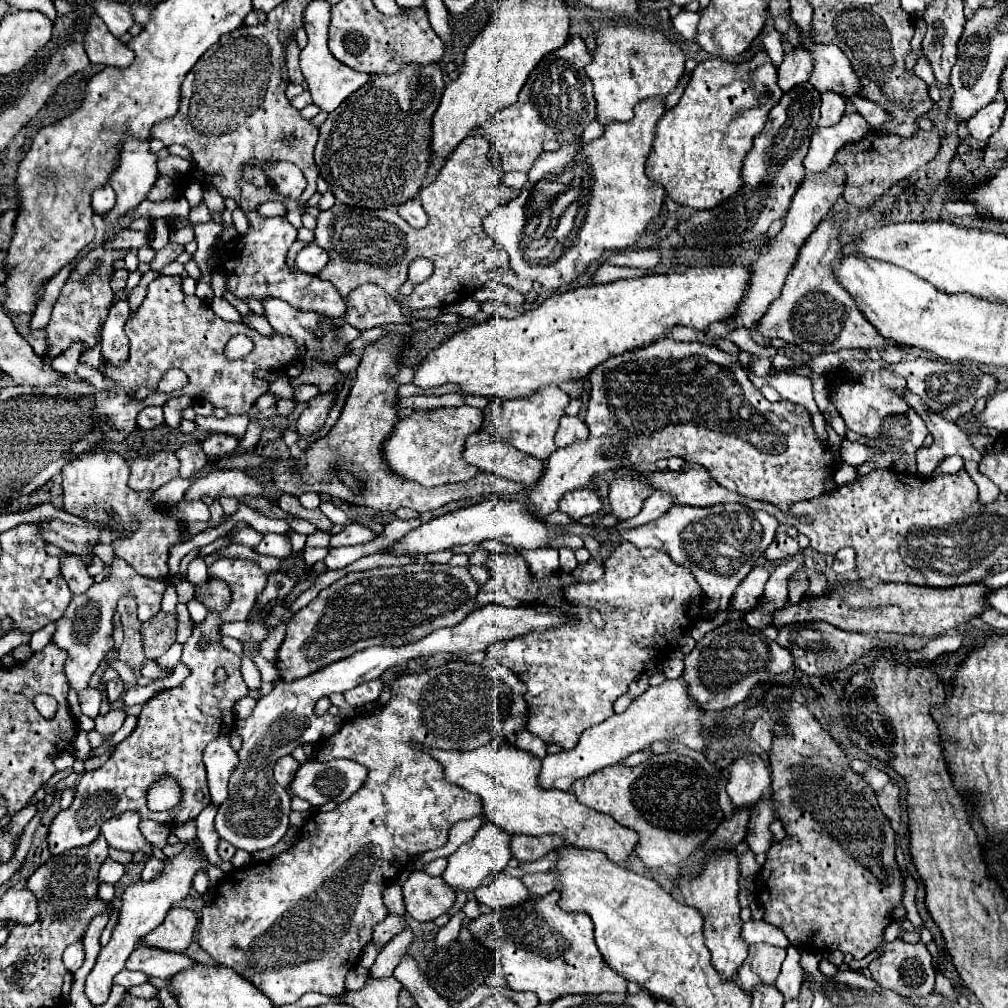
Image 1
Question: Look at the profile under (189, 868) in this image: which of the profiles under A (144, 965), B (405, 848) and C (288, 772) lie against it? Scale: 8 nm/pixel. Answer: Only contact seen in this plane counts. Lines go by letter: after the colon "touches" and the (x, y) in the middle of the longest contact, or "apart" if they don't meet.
A: touches (130, 954)
B: touches (219, 882)
C: apart

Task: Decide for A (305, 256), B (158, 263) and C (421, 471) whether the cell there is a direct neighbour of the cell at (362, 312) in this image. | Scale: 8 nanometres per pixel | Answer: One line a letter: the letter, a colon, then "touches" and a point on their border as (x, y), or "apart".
A: apart
B: apart
C: apart

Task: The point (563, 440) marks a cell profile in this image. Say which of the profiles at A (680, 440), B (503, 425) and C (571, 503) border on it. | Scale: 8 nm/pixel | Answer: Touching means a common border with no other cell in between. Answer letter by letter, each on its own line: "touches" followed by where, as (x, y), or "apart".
A: touches (581, 440)
B: touches (556, 431)
C: apart

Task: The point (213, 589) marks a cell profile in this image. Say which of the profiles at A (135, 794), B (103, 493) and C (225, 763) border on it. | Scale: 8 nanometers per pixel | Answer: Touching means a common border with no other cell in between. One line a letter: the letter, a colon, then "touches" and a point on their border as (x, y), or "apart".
A: touches (230, 590)
B: apart
C: apart

